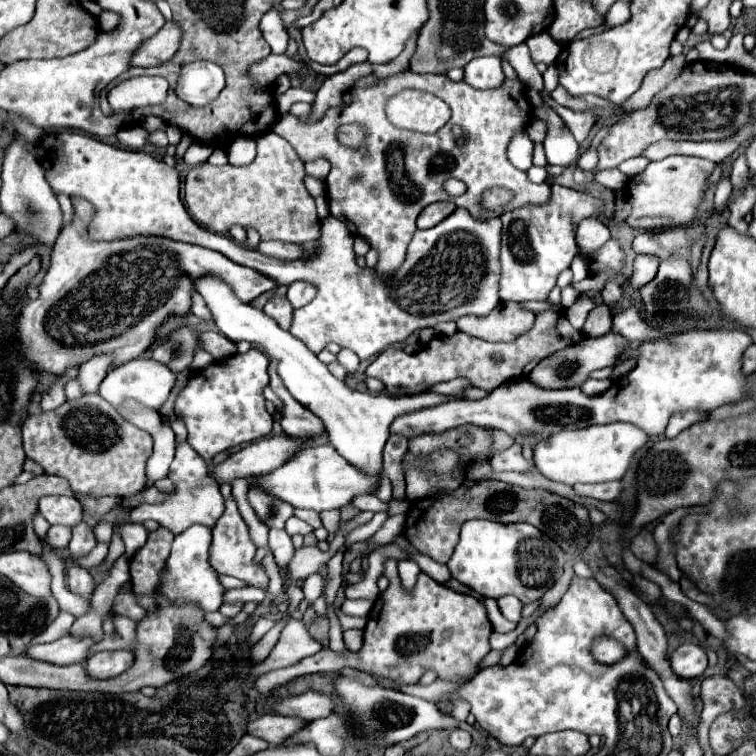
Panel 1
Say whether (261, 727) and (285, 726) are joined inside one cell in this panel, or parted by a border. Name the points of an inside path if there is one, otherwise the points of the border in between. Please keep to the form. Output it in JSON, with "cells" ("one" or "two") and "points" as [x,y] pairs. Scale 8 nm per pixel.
{"cells":"one","points":[[262,726]]}

